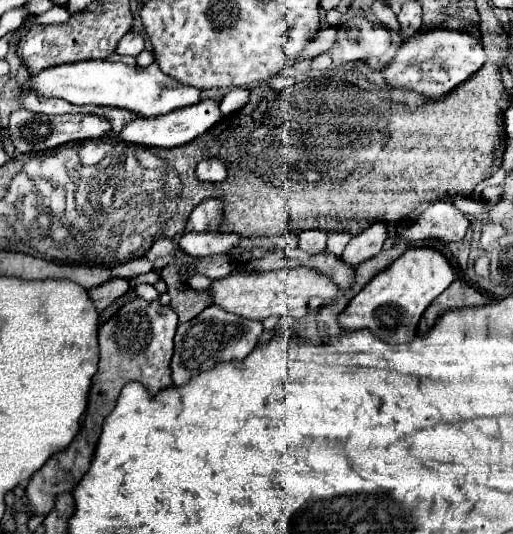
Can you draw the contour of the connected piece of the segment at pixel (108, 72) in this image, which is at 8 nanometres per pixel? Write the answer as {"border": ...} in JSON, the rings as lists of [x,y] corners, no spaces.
{"border":[[[79,61],[79,63],[63,63],[49,69],[43,69],[39,75],[27,77],[19,91],[37,93],[43,97],[57,97],[65,99],[75,105],[111,105],[135,111],[139,115],[165,115],[181,107],[189,107],[199,101],[199,89],[181,85],[179,81],[163,75],[157,63],[141,69],[135,65],[125,63],[111,63],[111,61]]]}

